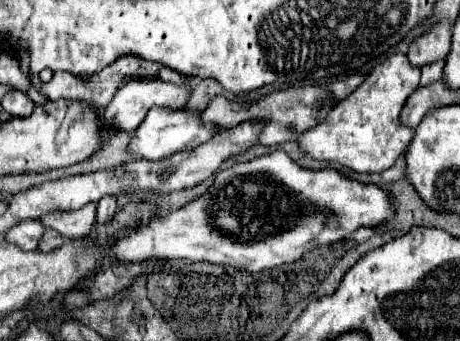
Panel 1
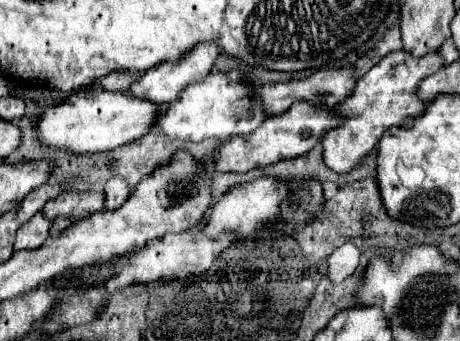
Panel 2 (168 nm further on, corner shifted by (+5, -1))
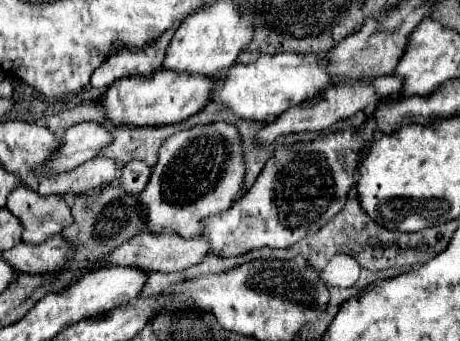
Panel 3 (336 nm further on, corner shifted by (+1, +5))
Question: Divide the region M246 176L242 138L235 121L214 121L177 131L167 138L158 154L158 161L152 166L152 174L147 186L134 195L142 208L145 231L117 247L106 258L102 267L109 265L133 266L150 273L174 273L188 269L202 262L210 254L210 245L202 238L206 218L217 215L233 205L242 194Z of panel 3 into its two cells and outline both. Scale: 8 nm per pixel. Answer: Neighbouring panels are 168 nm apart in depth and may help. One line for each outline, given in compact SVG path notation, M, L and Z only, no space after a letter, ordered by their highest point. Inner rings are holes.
M219 120L173 133L159 150L158 161L152 166L147 186L140 194L134 195L142 208L145 231L155 234L171 231L183 238L198 238L202 235L206 218L228 210L242 194L245 176L242 138L235 121Z
M144 231L117 247L101 266L133 266L138 269L148 270L150 273L174 273L199 264L208 254L210 254L210 245L206 243L206 239L203 239L202 235L198 236L198 238L188 239L171 231L159 234Z

